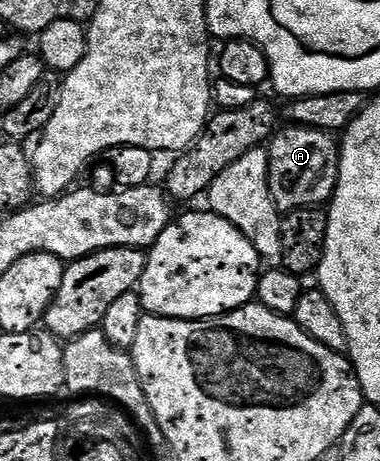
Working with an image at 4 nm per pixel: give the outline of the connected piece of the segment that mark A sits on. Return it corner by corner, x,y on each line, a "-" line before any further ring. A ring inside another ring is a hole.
288,124
287,129
280,128
269,142
269,191
280,214
292,213
294,209
313,209
323,207
335,195
335,185
339,181
339,147
336,134
320,129
310,129
300,125

